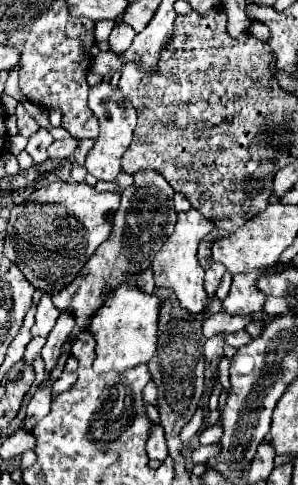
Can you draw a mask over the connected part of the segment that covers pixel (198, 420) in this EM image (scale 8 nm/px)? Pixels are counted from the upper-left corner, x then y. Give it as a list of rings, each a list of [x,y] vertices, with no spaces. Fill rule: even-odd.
[[[199,407],[191,420],[187,423],[187,425],[181,430],[179,434],[179,438],[183,442],[184,445],[186,445],[186,449],[192,451],[191,448],[191,437],[197,433],[197,431],[200,429],[201,424],[203,420],[203,409],[202,407]]]

